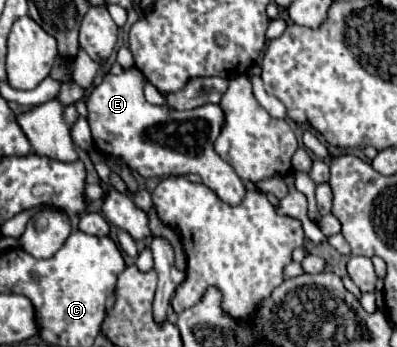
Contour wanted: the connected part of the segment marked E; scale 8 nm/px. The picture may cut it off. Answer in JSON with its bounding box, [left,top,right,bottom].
[87,67,245,205]

